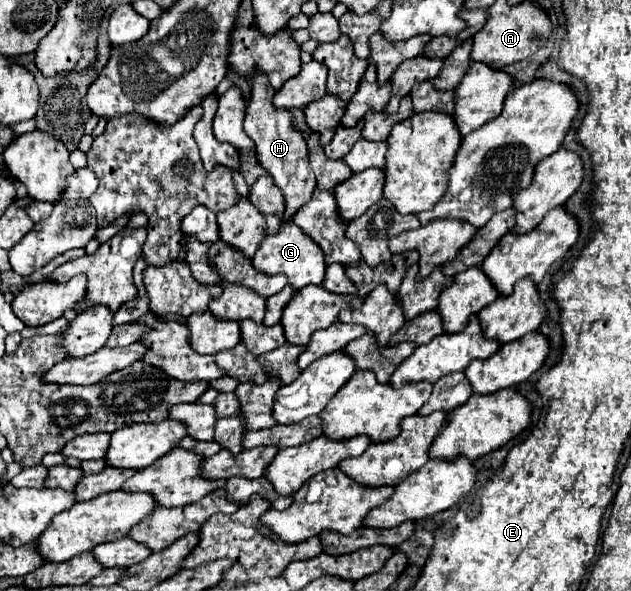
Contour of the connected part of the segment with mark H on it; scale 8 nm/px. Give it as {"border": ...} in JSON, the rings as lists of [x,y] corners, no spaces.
{"border":[[[253,73],[253,77],[249,77],[249,83],[251,83],[251,97],[247,105],[245,133],[255,143],[259,163],[265,165],[275,185],[285,195],[285,205],[287,205],[285,221],[289,221],[293,213],[311,199],[311,193],[315,189],[315,177],[313,177],[313,169],[309,169],[309,153],[305,149],[305,137],[299,129],[295,129],[293,113],[289,109],[277,109],[273,105],[275,91],[271,89],[265,73]]]}

